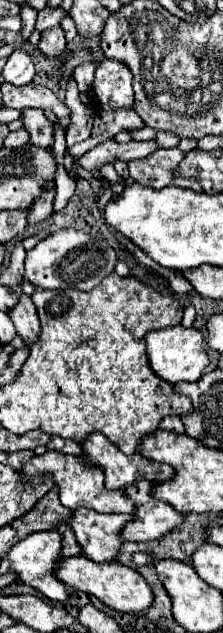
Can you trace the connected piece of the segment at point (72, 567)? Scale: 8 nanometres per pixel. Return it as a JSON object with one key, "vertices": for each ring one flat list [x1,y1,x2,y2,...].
{"vertices":[[75,555,75,557,67,557,67,559,59,561,59,565,55,567,55,577,61,583,73,587,75,591,95,595,99,601,103,601,111,609,143,611,143,607,151,605,151,589,147,587,147,581,137,571,131,571,129,567,121,565,119,561,95,563,95,561,87,559,85,555]]}

